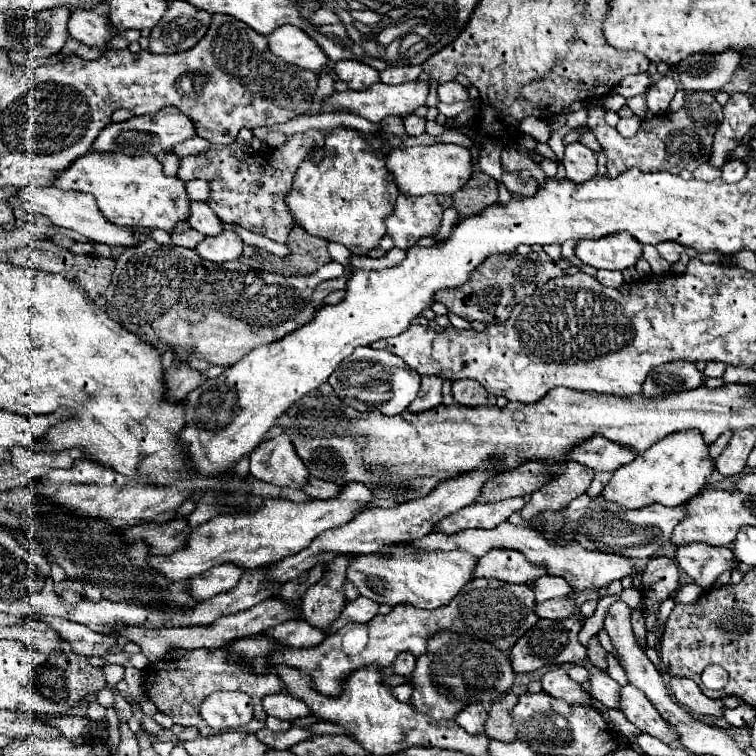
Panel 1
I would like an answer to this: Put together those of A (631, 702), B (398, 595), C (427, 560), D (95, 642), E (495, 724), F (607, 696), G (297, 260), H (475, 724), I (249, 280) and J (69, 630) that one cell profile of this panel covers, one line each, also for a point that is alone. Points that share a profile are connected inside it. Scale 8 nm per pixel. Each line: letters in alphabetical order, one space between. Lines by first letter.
A
B C
D J
E
F
G
H
I

